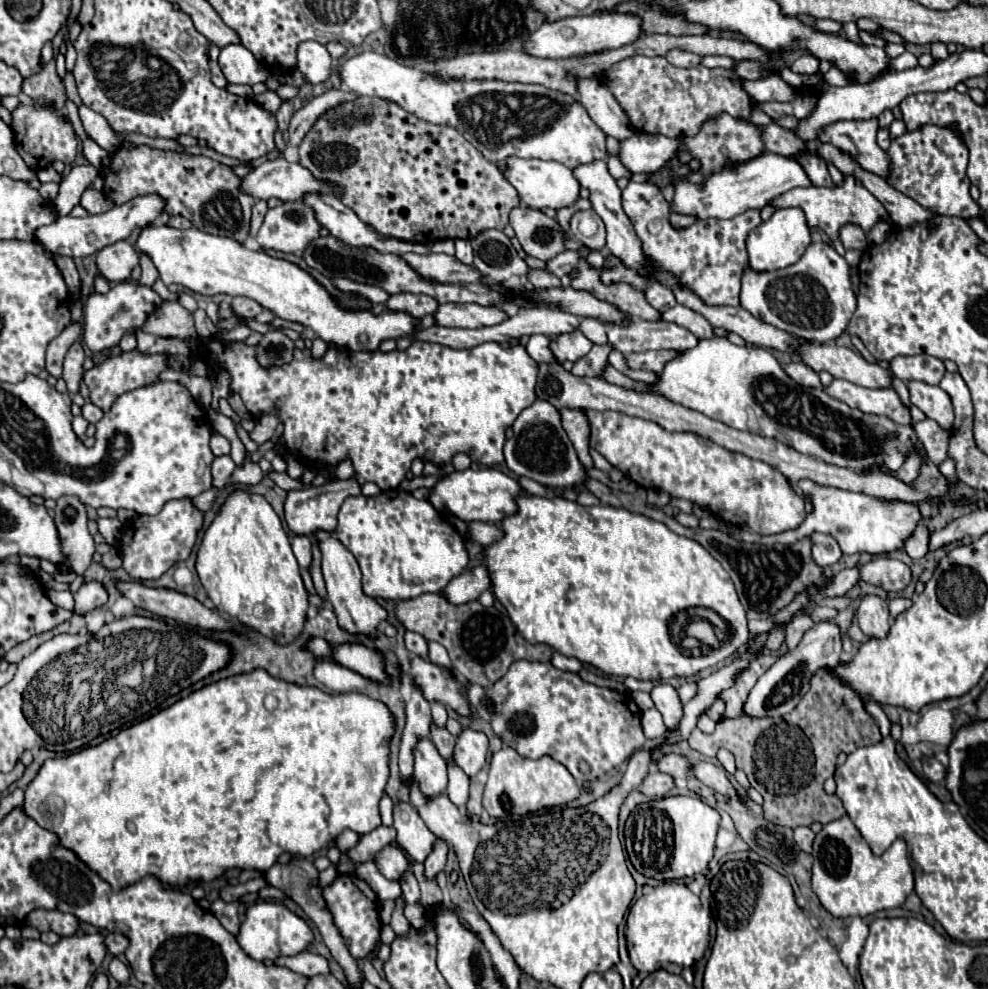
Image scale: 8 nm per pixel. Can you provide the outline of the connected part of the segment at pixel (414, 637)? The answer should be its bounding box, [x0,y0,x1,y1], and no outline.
[405,631,427,657]

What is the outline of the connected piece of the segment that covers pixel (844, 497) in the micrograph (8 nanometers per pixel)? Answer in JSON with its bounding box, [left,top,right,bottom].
[729,479,923,553]

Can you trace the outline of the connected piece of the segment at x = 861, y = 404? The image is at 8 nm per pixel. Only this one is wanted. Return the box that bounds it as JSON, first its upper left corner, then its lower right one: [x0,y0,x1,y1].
[825,379,911,425]

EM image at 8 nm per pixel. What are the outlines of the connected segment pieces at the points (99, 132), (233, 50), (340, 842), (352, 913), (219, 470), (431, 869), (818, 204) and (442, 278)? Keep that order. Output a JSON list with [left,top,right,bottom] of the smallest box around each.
[[79,105,123,153],[219,45,269,85],[335,829,361,853],[323,875,381,959],[213,455,235,489],[423,839,447,879],[769,177,889,255],[403,253,485,283]]

